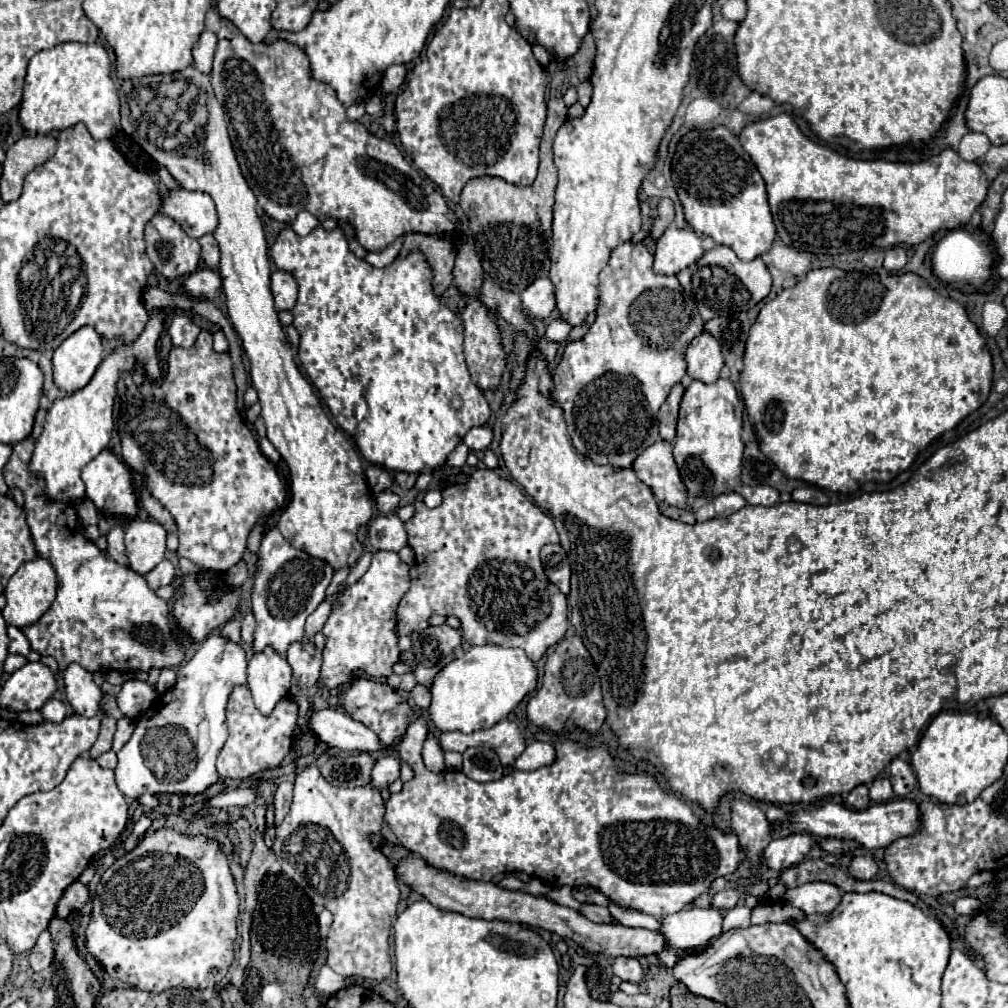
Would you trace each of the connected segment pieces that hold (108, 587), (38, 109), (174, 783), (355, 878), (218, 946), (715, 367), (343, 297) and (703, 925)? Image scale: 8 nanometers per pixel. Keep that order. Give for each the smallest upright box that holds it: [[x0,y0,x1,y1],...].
[[3,436,185,674],[19,42,121,140],[115,632,247,798],[273,766,399,982],[87,828,239,992],[685,332,725,384],[271,226,491,474],[657,906,723,970]]

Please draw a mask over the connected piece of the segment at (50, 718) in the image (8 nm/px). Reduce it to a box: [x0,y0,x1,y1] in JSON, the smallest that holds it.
[40,700,67,724]

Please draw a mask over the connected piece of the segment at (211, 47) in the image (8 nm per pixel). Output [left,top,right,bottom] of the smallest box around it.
[193,32,217,72]

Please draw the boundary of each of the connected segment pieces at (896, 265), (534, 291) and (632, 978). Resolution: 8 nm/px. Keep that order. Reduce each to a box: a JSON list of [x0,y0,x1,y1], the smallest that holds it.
[[885,246,907,272],[521,278,555,320],[613,956,643,982]]

